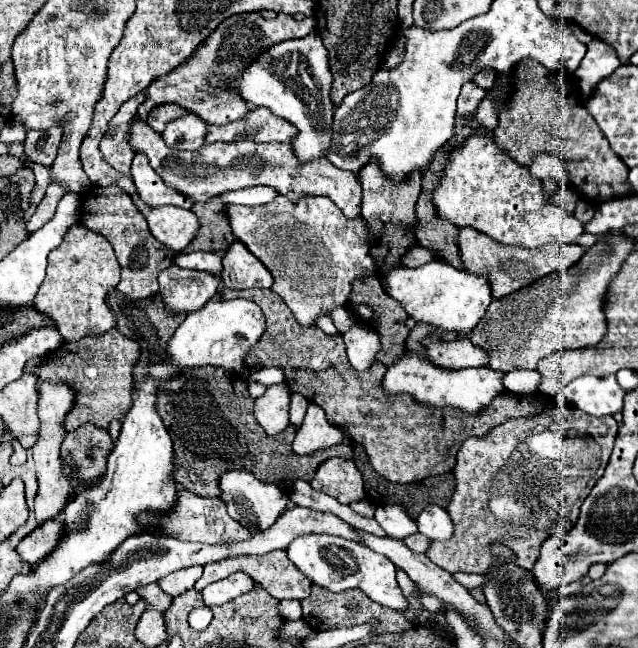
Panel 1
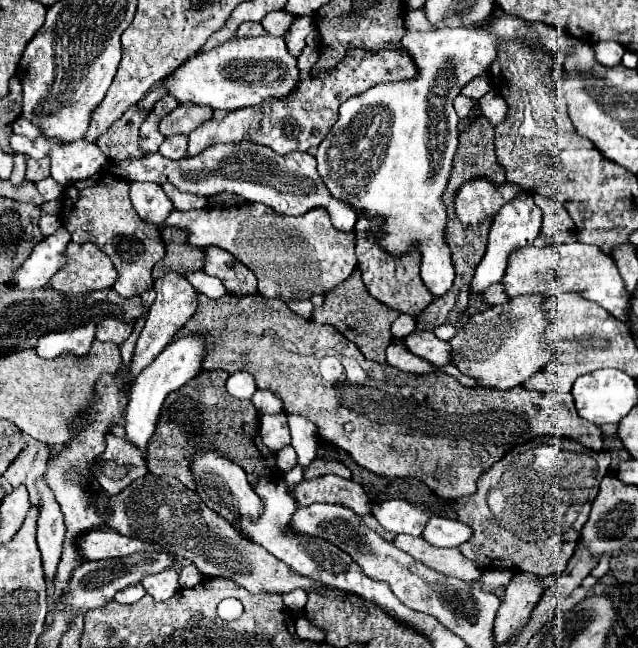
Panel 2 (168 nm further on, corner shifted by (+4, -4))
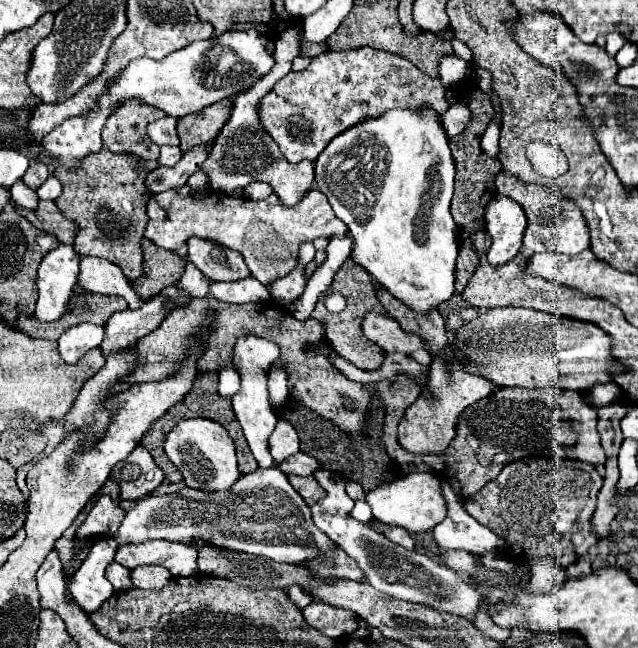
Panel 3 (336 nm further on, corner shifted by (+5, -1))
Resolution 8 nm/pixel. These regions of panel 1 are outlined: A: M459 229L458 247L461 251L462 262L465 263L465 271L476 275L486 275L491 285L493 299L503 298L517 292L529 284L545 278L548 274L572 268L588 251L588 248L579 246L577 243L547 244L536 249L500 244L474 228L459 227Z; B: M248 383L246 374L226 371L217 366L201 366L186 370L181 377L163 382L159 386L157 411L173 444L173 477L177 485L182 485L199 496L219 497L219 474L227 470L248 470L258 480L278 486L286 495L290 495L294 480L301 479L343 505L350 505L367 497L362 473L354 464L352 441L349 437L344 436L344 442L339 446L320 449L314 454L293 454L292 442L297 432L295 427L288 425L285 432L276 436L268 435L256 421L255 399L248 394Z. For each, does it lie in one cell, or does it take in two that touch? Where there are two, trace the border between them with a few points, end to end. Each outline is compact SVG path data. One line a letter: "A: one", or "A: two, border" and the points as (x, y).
A: one
B: two, border (352, 459), (345, 460), (339, 457), (331, 457), (315, 470), (309, 483)

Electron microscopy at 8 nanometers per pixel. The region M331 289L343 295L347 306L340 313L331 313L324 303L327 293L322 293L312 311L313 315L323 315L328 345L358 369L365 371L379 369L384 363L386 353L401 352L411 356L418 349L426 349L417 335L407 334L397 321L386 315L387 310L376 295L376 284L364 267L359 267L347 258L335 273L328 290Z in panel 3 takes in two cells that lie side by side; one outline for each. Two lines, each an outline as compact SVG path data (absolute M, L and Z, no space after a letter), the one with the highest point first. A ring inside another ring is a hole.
M349 258L343 261L339 270L335 273L332 279L332 283L329 286L329 291L337 290L345 298L346 307L340 311L340 313L331 313L325 306L325 298L327 293L322 293L319 296L319 301L313 309L313 315L323 315L323 325L327 329L328 345L341 355L344 359L347 359L350 363L353 363L358 369L370 371L379 369L382 363L384 363L384 357L386 352L381 349L377 344L372 343L370 339L365 338L365 334L362 332L361 322L365 314L374 312L374 314L386 314L387 310L383 307L379 298L376 295L376 284L372 280L371 275L365 271L364 267L359 267L355 263L352 263Z
M365 314L361 328L365 338L377 344L386 353L401 352L411 356L418 349L426 349L417 335L407 334L397 321L386 314Z

